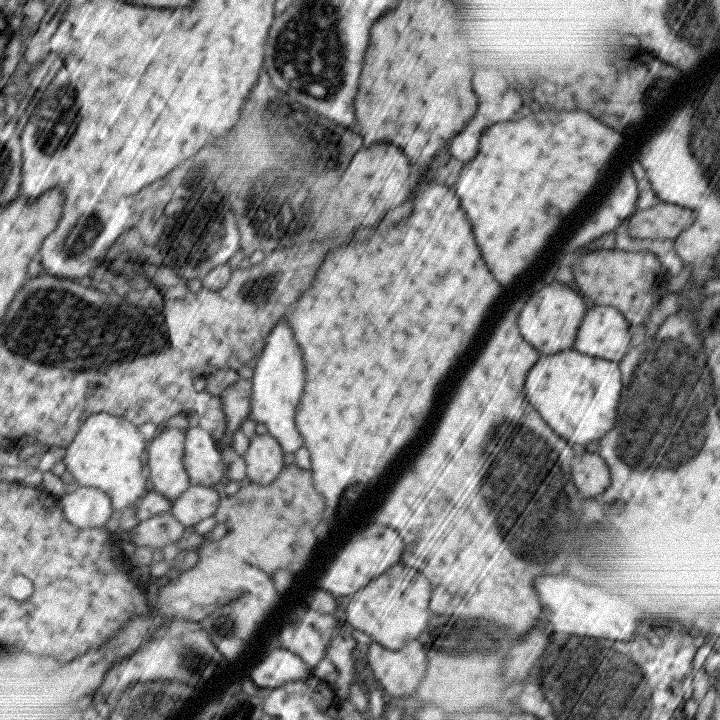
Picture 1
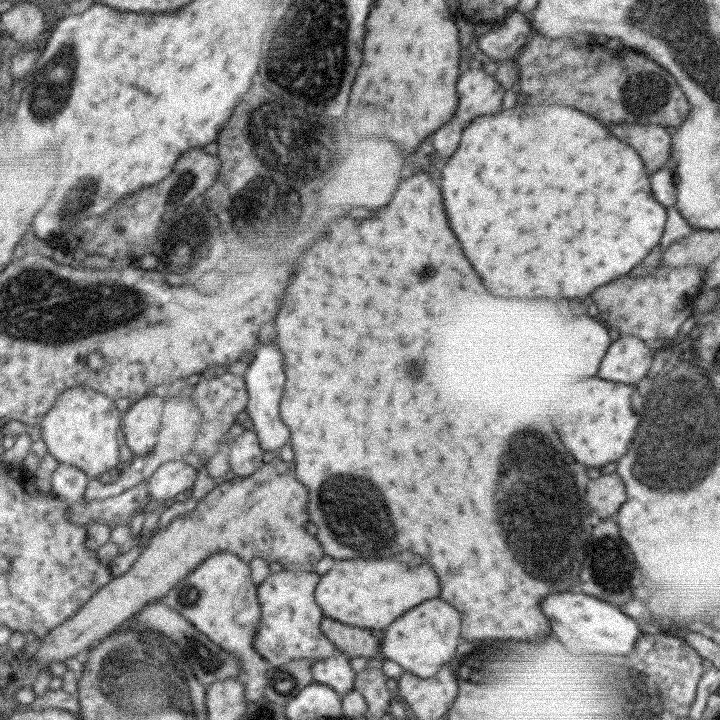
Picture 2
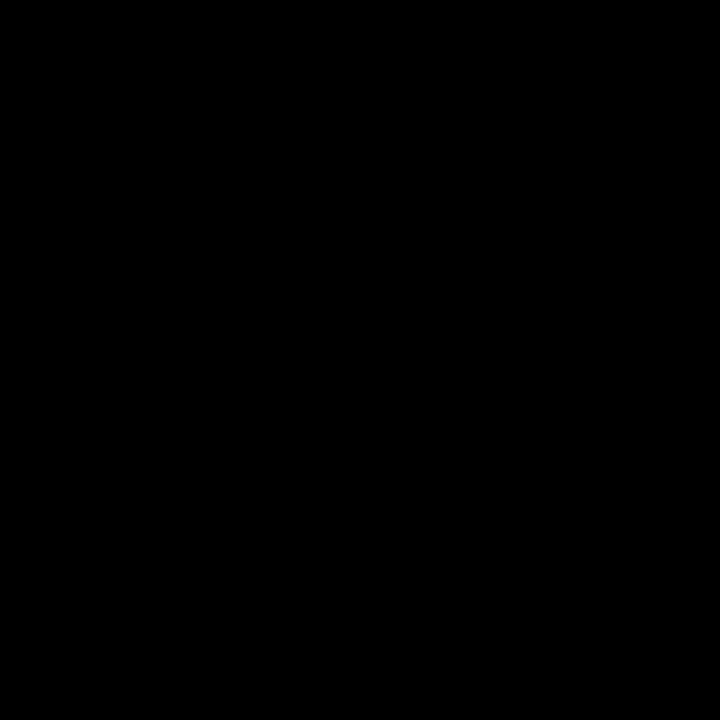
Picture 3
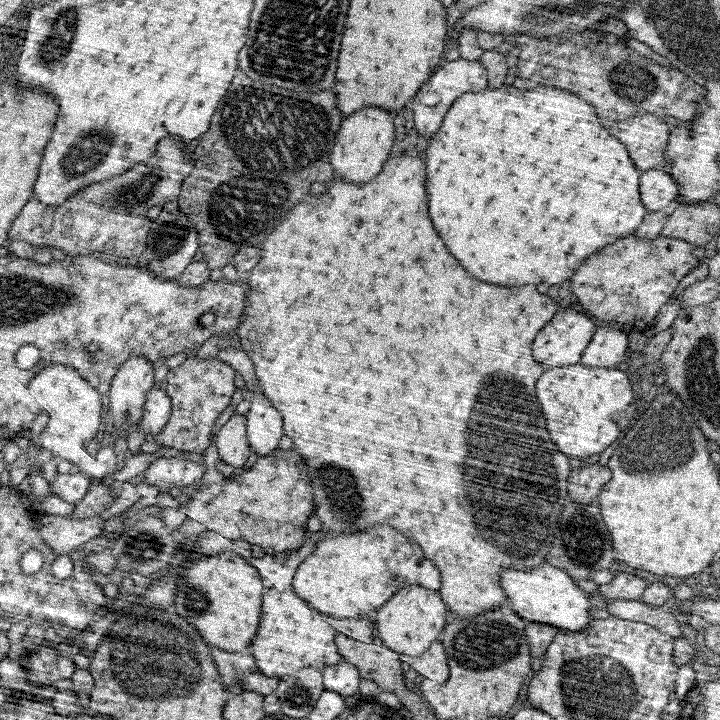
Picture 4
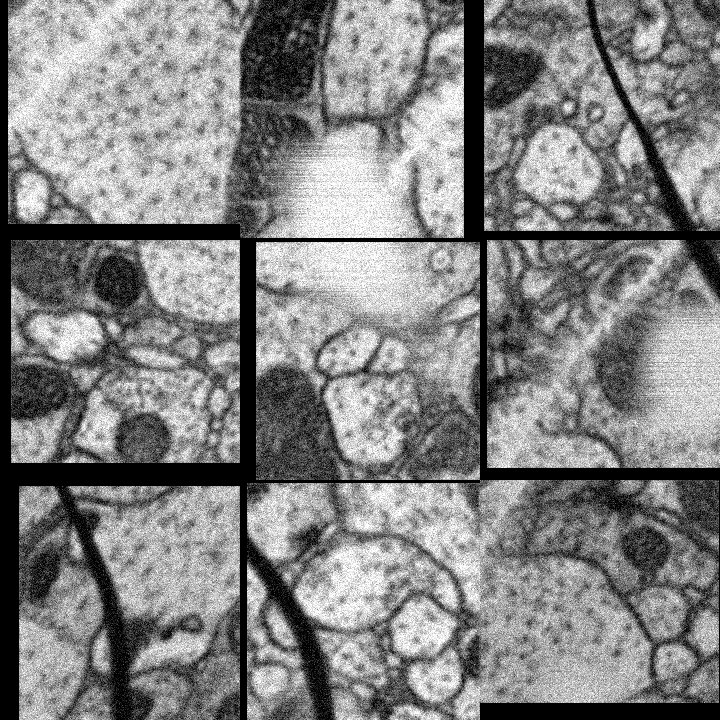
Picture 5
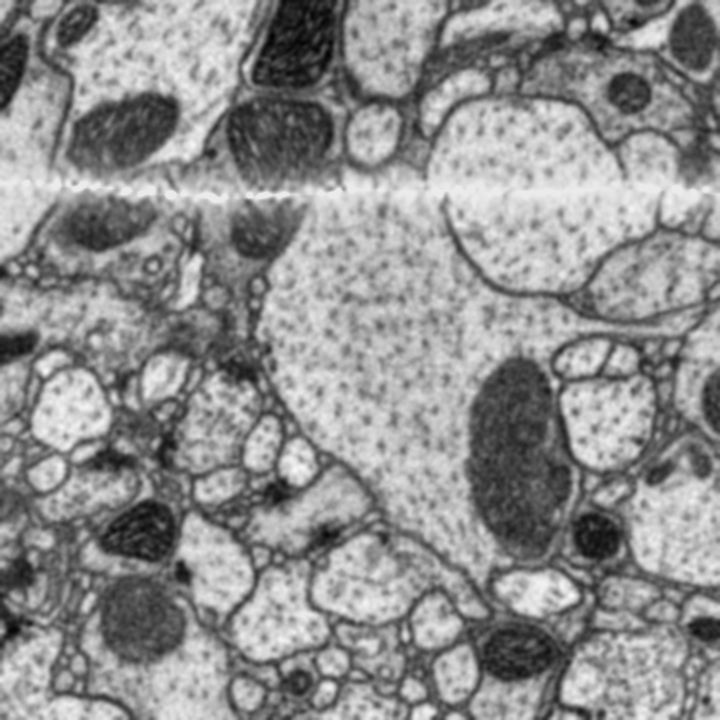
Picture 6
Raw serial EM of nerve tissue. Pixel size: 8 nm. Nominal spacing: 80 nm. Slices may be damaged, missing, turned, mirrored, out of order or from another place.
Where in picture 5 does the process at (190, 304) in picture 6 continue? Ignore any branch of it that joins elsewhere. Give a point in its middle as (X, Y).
(650, 29)

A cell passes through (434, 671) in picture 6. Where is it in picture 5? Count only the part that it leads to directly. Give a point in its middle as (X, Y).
(436, 680)

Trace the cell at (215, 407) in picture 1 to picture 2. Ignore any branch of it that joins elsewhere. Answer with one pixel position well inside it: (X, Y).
(179, 424)

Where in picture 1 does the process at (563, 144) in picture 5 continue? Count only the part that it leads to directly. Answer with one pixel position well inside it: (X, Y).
(105, 456)

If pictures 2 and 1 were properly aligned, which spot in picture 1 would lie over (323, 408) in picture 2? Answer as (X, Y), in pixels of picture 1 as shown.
(340, 413)

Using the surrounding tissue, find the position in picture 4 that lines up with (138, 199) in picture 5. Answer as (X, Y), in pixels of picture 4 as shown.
(368, 445)

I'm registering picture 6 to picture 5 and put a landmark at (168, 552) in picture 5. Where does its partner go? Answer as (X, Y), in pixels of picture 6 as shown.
(161, 51)

